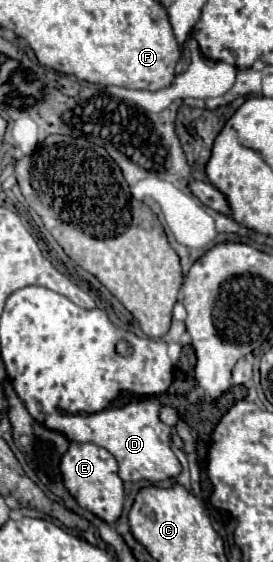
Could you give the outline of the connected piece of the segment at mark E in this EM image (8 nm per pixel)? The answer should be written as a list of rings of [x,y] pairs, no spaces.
[[[70,443],[68,451],[60,461],[60,471],[66,489],[80,507],[92,511],[106,523],[114,523],[120,517],[124,505],[124,485],[118,477],[116,459],[104,447],[98,447],[94,443]]]

